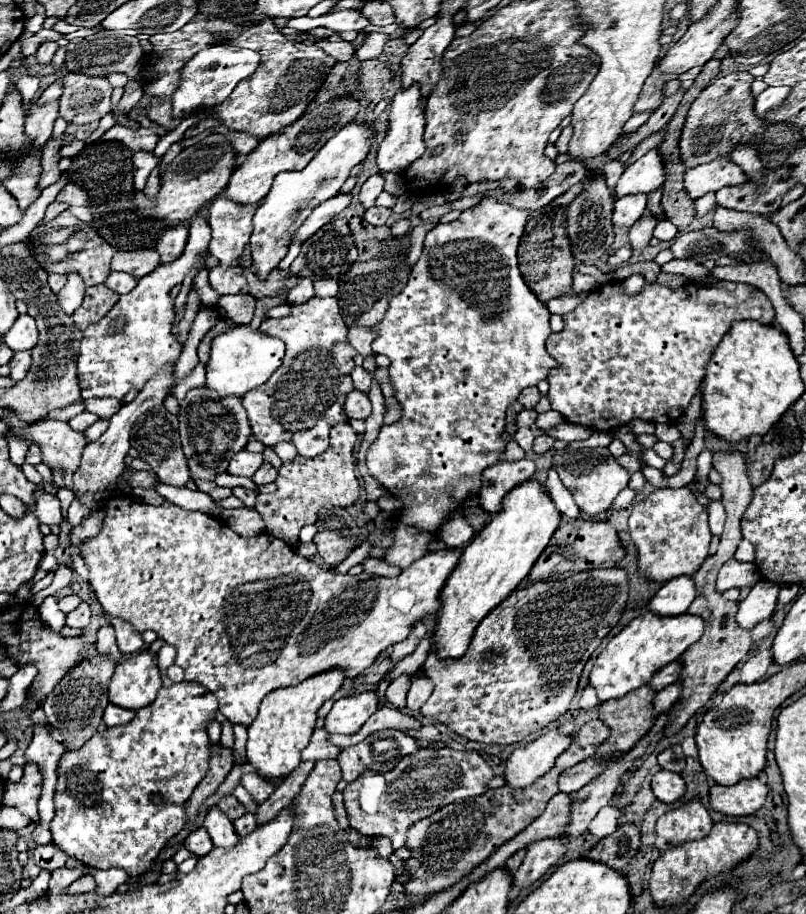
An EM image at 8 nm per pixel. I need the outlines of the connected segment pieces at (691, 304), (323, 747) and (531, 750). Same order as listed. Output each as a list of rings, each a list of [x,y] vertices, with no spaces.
[[[607,281],[605,285],[601,285],[601,289],[595,289],[591,295],[587,295],[587,299],[575,307],[575,311],[563,315],[563,321],[565,321],[565,327],[561,333],[553,333],[549,339],[547,339],[547,351],[553,359],[559,361],[559,369],[551,371],[549,375],[549,401],[551,401],[551,409],[561,413],[565,417],[565,421],[569,423],[579,423],[579,425],[585,425],[589,429],[597,429],[597,431],[613,431],[621,425],[627,425],[629,421],[633,419],[641,419],[641,421],[651,421],[651,423],[677,423],[679,417],[687,411],[691,399],[695,397],[697,393],[697,383],[701,383],[701,379],[705,377],[705,365],[709,363],[715,347],[719,345],[719,341],[723,339],[723,335],[731,329],[731,323],[733,321],[739,321],[739,319],[757,319],[759,323],[763,325],[773,325],[775,323],[775,309],[769,301],[769,297],[751,287],[751,285],[745,285],[745,283],[729,283],[729,281],[719,281],[717,285],[697,285],[693,281],[687,281],[683,287],[677,287],[677,289],[671,289],[671,287],[665,287],[661,283],[645,283],[643,289],[637,293],[637,295],[627,295],[623,289],[621,289],[621,283],[617,281]]]
[[[315,729],[309,747],[303,751],[303,759],[337,759],[339,753],[341,749],[329,741],[329,733],[325,729]]]
[[[549,729],[539,739],[519,747],[507,761],[505,781],[509,787],[527,787],[545,775],[557,757],[571,745],[571,735],[561,735],[559,729]]]

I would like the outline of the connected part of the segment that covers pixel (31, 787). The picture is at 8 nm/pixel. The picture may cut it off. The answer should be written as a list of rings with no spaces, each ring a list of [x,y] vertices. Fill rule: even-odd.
[[[27,763],[25,765],[25,775],[19,783],[5,783],[5,791],[3,791],[3,805],[15,807],[21,813],[29,815],[35,823],[39,823],[39,811],[37,811],[37,803],[41,797],[41,785],[43,785],[43,777],[39,771],[37,763]]]

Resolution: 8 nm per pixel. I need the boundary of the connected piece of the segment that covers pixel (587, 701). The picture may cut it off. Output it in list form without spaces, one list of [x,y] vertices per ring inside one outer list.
[[[585,687],[581,699],[579,699],[579,707],[584,710],[591,710],[597,707],[599,704],[599,699],[595,695],[595,689],[593,687]]]

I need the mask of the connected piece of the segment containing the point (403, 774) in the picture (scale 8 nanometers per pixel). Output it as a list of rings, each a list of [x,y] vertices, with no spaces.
[[[425,747],[405,757],[393,771],[379,775],[365,771],[343,791],[349,827],[367,837],[389,837],[393,849],[405,845],[407,829],[439,811],[441,807],[483,793],[483,785],[493,779],[491,767],[473,751],[451,751],[449,747]]]

